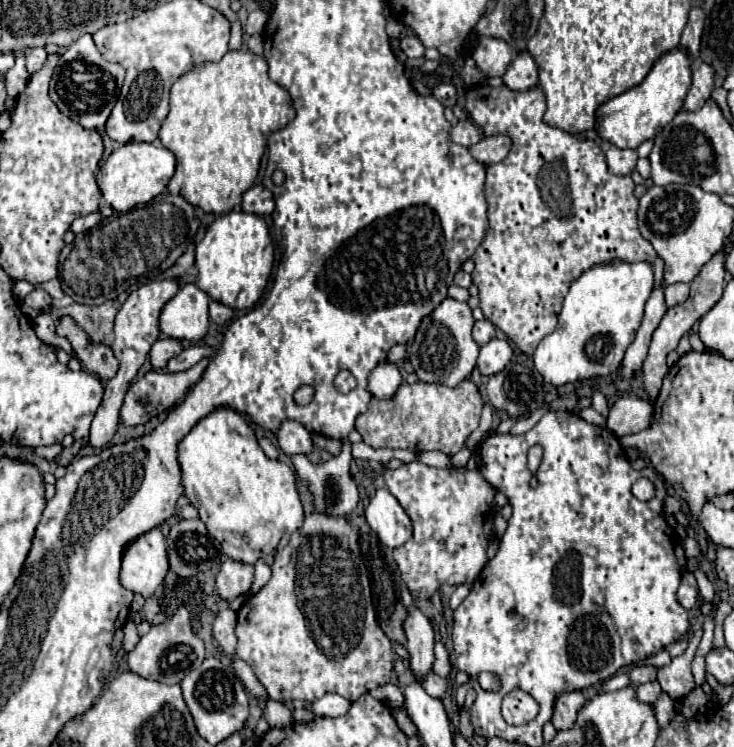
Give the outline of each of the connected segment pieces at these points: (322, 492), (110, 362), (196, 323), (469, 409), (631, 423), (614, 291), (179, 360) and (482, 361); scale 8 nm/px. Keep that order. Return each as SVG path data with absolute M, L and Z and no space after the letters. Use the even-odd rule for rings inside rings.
M344 441L340 455L336 455L336 457L332 457L326 463L320 463L320 465L312 465L306 459L306 455L292 455L290 459L292 459L298 475L306 481L306 485L308 485L312 497L314 497L314 507L318 511L332 513L332 515L346 515L358 505L358 489L356 489L356 483L350 477L350 461L352 461L350 441Z
M66 315L56 321L56 335L62 335L72 343L74 353L84 365L84 369L88 369L90 373L96 373L102 381L108 381L116 375L118 359L114 357L114 351L108 345L92 343L86 331L80 325L76 325L72 317Z
M194 283L184 285L160 311L160 331L174 339L200 341L210 325L210 297Z
M470 377L456 387L424 381L416 381L414 385L402 383L394 397L370 399L366 413L356 419L356 431L362 435L364 443L374 449L410 449L414 453L436 449L446 455L454 455L478 427L482 407L484 401Z
M618 397L608 413L608 429L622 437L638 433L652 423L652 403L642 397Z
M612 259L604 265L600 263L586 269L578 279L574 279L564 299L556 331L546 335L534 353L534 365L544 381L560 387L614 373L620 367L624 351L632 343L636 329L640 327L644 303L652 285L652 265L646 261L626 263Z
M192 345L192 347L184 349L180 355L172 357L172 359L166 363L166 369L168 369L170 373L188 371L188 369L190 369L192 365L196 365L202 357L212 357L214 353L216 353L216 351L210 349L210 347L196 347L196 345Z
M494 337L480 347L480 357L476 361L476 367L480 369L482 375L496 375L508 365L510 359L512 359L512 347L508 339Z

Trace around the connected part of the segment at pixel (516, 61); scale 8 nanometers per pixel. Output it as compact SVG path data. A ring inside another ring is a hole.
M520 51L508 65L502 81L510 89L530 89L538 85L538 67L528 51Z

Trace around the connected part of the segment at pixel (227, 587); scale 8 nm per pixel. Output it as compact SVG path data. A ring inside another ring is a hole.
M226 559L216 577L216 587L218 587L218 593L222 599L232 601L232 599L240 597L242 593L250 591L252 579L254 579L254 565Z

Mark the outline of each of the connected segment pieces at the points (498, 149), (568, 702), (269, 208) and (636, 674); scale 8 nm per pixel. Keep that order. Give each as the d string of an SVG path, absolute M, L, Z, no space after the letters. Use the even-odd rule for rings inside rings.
M504 135L498 137L484 137L476 145L470 145L472 157L482 165L494 165L502 161L510 151L510 139Z
M564 691L554 699L552 723L556 729L570 729L572 721L576 721L576 709L584 705L582 691Z
M252 185L242 195L242 209L254 215L270 215L274 211L274 197L264 185Z
M638 665L638 667L634 667L632 673L630 673L630 683L632 683L632 685L648 683L648 681L656 679L656 671L658 671L658 669L652 667L652 665Z

